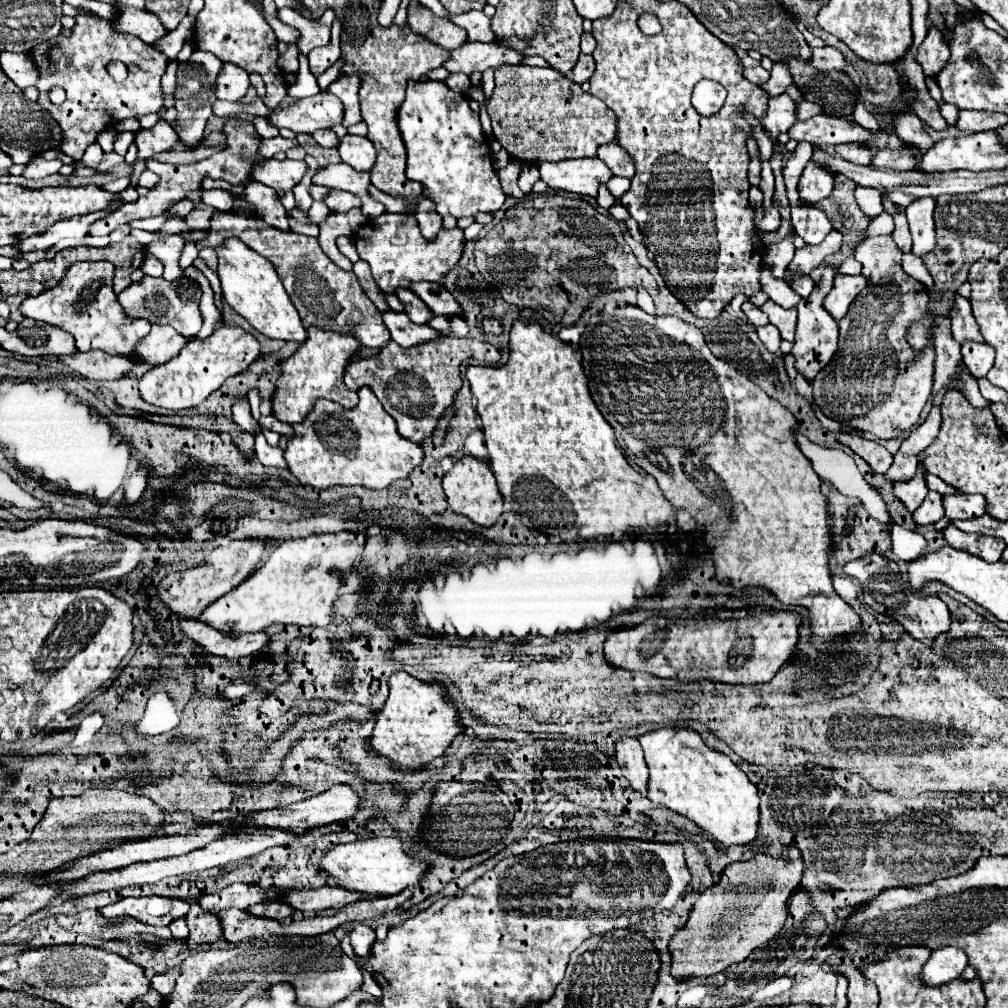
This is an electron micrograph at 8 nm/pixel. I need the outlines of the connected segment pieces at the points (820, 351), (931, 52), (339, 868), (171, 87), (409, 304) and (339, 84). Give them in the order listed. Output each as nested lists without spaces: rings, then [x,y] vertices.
[[[825,263],[825,271],[821,275],[821,281],[815,285],[813,293],[807,299],[801,299],[801,303],[797,307],[799,321],[797,321],[797,333],[795,333],[795,343],[793,343],[791,355],[795,359],[795,369],[807,381],[811,381],[817,375],[817,371],[823,369],[831,361],[831,355],[835,353],[835,347],[837,347],[837,335],[839,335],[837,323],[835,323],[835,319],[831,319],[831,315],[827,315],[827,311],[823,307],[823,299],[833,287],[833,279],[835,279],[833,263]]]
[[[931,29],[925,37],[925,41],[919,45],[915,61],[923,67],[925,77],[935,77],[943,71],[945,63],[949,59],[949,47],[943,43],[943,35],[939,31]]]
[[[375,837],[375,839],[359,839],[353,843],[337,845],[329,849],[321,861],[321,871],[325,871],[331,879],[335,879],[335,885],[347,891],[363,893],[369,897],[391,897],[401,893],[407,887],[413,887],[419,883],[425,863],[419,863],[405,851],[401,851],[401,841],[395,837]]]
[[[171,61],[169,67],[167,67],[167,71],[165,71],[165,75],[163,75],[163,79],[161,79],[161,89],[163,89],[165,95],[175,93],[175,83],[177,83],[175,71],[177,71],[177,61]]]
[[[397,291],[397,297],[405,305],[405,313],[415,321],[415,323],[429,323],[433,319],[433,311],[413,293],[413,291]]]
[[[349,75],[349,77],[339,77],[335,83],[331,83],[331,87],[327,92],[333,93],[335,97],[341,99],[343,107],[345,107],[345,115],[343,115],[343,127],[351,127],[355,123],[361,121],[361,111],[359,111],[359,93],[361,81],[357,75]]]

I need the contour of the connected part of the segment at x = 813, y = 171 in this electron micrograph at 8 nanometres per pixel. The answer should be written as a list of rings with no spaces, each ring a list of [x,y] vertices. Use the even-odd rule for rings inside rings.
[[[807,163],[801,179],[799,179],[799,201],[803,205],[817,205],[819,201],[823,201],[829,193],[831,193],[831,183],[833,183],[833,175],[827,175],[821,167],[815,167],[815,163]]]

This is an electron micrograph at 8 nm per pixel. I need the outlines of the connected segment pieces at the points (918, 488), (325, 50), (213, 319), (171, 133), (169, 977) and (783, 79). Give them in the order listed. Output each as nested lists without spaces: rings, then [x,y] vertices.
[[[919,465],[919,471],[917,471],[917,475],[911,481],[907,481],[907,483],[895,483],[895,487],[893,487],[893,495],[911,513],[923,503],[923,499],[927,495],[927,487],[925,487],[925,481],[923,481],[923,473],[925,473],[925,469]]]
[[[335,19],[332,23],[331,28],[331,41],[329,45],[325,47],[315,47],[311,53],[309,53],[309,71],[319,77],[325,69],[329,69],[339,57],[341,57],[340,49],[340,37],[343,32],[343,27],[341,27],[341,21]]]
[[[189,267],[189,269],[185,269],[185,273],[198,283],[202,291],[199,309],[201,315],[203,315],[203,327],[201,327],[201,331],[199,331],[197,337],[199,337],[199,339],[207,339],[207,337],[215,331],[213,327],[215,327],[215,323],[217,323],[217,319],[219,319],[219,311],[217,311],[215,301],[213,301],[213,290],[211,289],[209,281],[199,269]]]
[[[161,119],[151,129],[141,127],[135,133],[133,143],[137,145],[137,159],[133,173],[130,176],[130,187],[136,187],[140,175],[146,170],[146,159],[161,153],[161,151],[169,151],[177,145],[175,143],[175,129],[167,121]]]
[[[173,967],[173,969],[169,969],[167,973],[163,973],[163,975],[155,975],[155,977],[151,977],[149,981],[151,981],[151,989],[155,989],[159,995],[169,995],[171,993],[171,987],[175,985],[175,975],[179,975],[179,967]]]
[[[777,63],[773,65],[771,69],[771,77],[765,85],[761,85],[761,89],[769,95],[769,97],[775,97],[779,93],[785,93],[787,85],[791,83],[791,75],[789,75],[789,69],[785,63]]]

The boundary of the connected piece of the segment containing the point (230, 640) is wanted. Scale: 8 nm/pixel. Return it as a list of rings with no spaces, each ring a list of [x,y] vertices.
[[[183,619],[179,623],[181,633],[201,645],[209,655],[221,655],[227,659],[239,659],[245,655],[253,655],[267,645],[267,635],[247,633],[247,635],[219,635],[219,631],[211,631],[203,627],[197,619]]]

